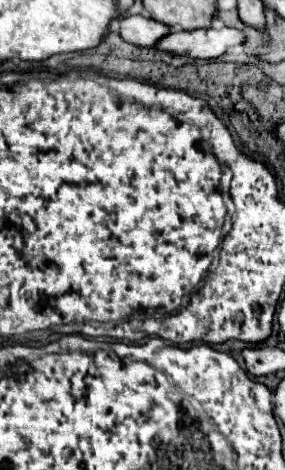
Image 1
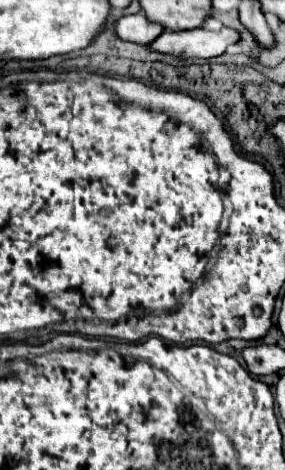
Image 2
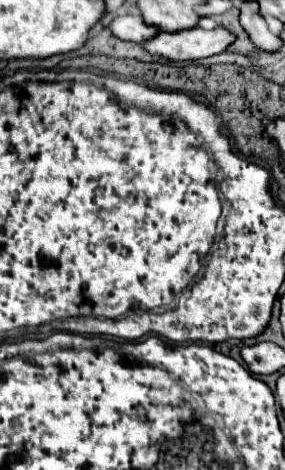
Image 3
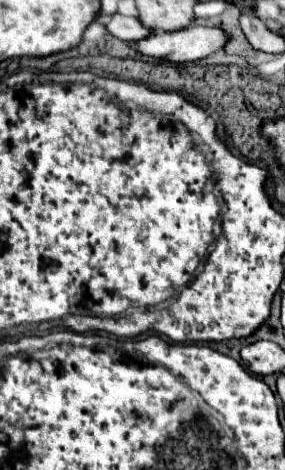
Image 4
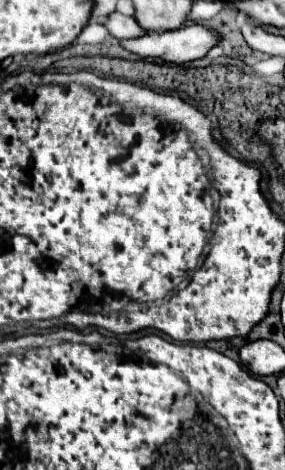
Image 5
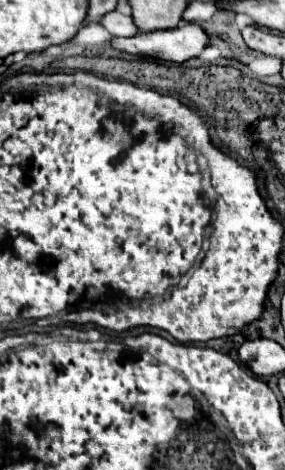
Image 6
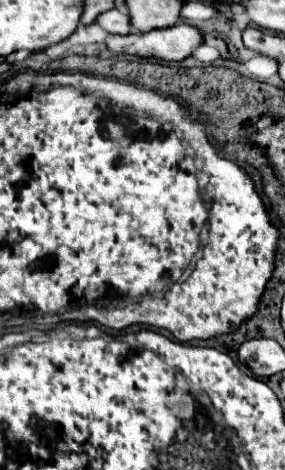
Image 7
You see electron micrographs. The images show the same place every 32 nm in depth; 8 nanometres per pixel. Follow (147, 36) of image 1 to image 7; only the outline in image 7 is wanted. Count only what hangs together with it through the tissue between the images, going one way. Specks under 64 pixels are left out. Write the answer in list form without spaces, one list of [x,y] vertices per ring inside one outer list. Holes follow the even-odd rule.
[[[116,8],[104,12],[104,14],[96,20],[96,24],[100,24],[100,26],[102,26],[104,30],[108,30],[110,34],[126,36],[126,34],[132,34],[132,32],[134,32],[134,28],[132,28],[132,24],[130,24],[130,18],[124,16],[124,14],[120,14]]]

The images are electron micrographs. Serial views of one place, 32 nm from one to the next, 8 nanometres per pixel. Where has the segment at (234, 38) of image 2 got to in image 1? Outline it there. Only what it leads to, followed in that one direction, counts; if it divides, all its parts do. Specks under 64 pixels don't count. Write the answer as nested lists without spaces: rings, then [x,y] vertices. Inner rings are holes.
[[[206,28],[206,30],[180,30],[164,36],[156,48],[172,54],[182,54],[190,58],[218,58],[230,48],[244,44],[246,36],[236,28]]]

